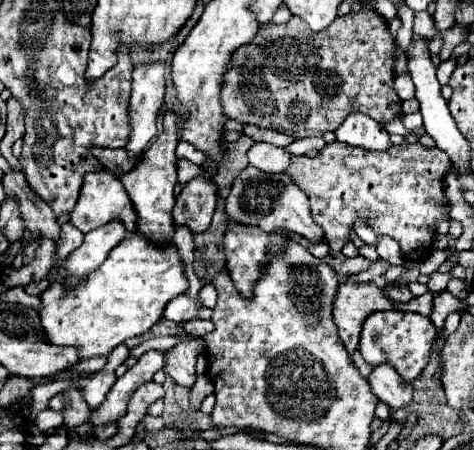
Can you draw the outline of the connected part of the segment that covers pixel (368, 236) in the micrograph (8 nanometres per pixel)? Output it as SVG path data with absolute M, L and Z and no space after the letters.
M358 220L358 222L354 224L354 230L356 230L358 238L360 238L364 244L376 246L376 242L378 242L378 236L372 232L372 228L368 228L368 226L366 226L366 222L364 222L364 220Z

